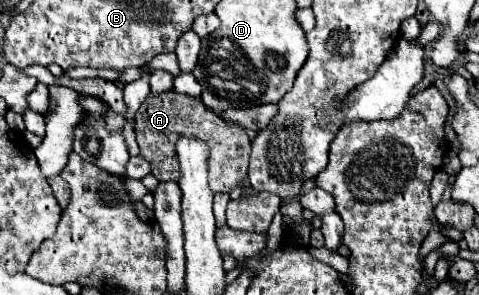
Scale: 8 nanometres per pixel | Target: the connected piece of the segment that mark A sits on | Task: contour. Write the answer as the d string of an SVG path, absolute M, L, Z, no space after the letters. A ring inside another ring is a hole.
M175 90L149 94L135 114L135 130L137 130L137 144L141 148L141 154L151 162L153 166L151 172L161 182L179 180L179 160L175 154L175 138L179 134L191 134L195 138L203 138L211 146L209 180L213 192L231 192L247 176L251 140L245 128L215 116L199 96L179 94Z

